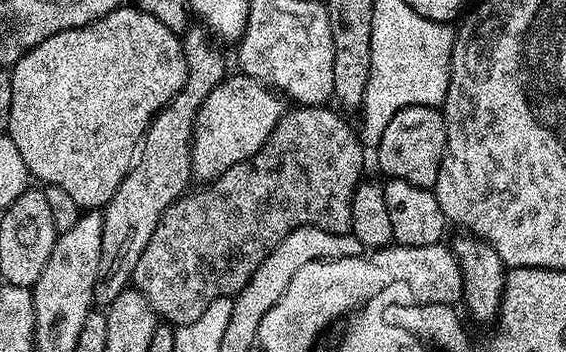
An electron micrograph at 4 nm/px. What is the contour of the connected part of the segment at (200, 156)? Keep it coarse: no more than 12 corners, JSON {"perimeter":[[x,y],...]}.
{"perimeter":[[239,72],[206,96],[192,172],[221,178],[254,156],[286,112],[277,91]]}

